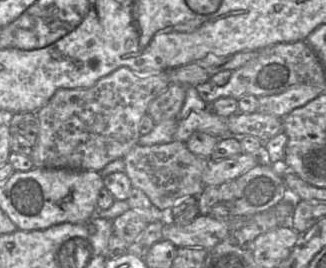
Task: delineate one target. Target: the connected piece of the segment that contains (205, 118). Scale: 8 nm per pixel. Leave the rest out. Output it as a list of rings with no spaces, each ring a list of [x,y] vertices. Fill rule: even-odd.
[[[192,110],[177,120],[174,140],[185,143],[195,132],[224,137],[228,135],[228,117],[220,116],[214,110]]]

